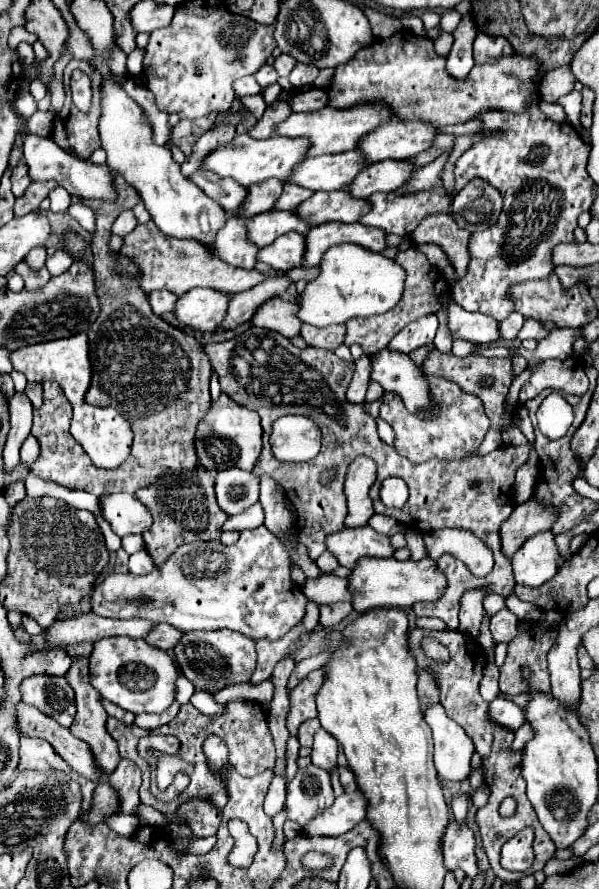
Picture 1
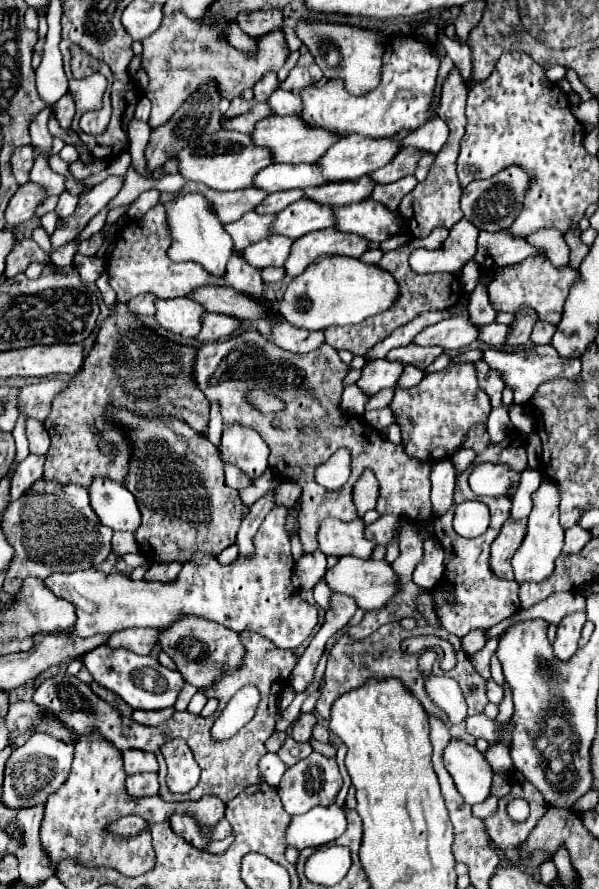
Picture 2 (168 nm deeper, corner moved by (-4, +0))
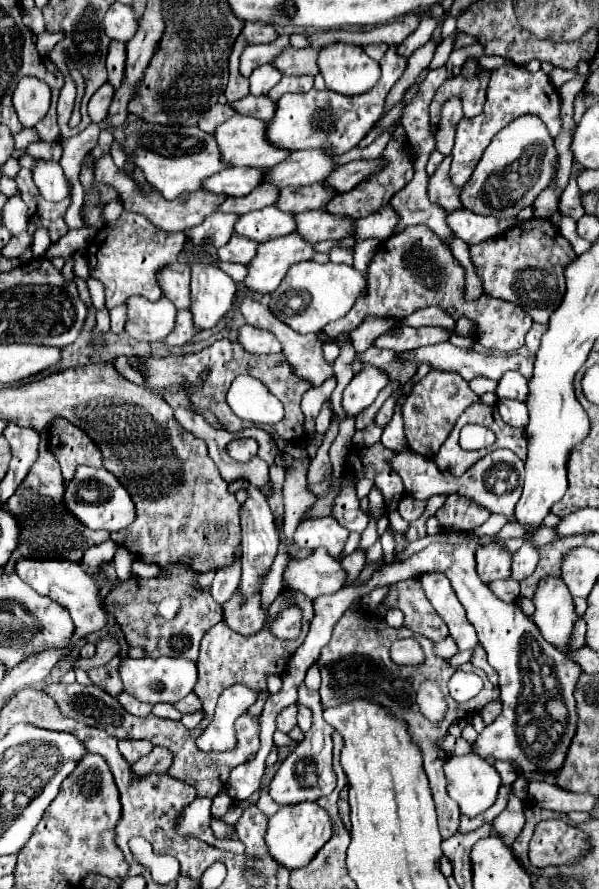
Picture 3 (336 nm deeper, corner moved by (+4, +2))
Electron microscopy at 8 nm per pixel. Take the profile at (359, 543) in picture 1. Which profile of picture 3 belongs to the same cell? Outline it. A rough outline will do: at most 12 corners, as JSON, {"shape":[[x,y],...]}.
{"shape":[[311,517],[295,529],[301,549],[341,555],[349,531],[333,517]]}

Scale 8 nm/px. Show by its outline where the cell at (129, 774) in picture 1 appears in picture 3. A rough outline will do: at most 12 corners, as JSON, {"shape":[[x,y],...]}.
{"shape":[[147,739],[119,741],[119,751],[131,765],[147,755],[153,745]]}

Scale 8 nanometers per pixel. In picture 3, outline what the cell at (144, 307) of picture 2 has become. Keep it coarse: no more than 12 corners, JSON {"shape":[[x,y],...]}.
{"shape":[[125,305],[111,309],[111,333],[121,333]]}

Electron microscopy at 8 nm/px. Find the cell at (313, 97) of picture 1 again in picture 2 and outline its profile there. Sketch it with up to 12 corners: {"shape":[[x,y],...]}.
{"shape":[[277,89],[267,103],[277,115],[303,111],[299,93]]}

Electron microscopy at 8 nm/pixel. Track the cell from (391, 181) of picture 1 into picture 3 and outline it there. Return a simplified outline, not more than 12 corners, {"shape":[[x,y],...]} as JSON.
{"shape":[[325,185],[279,191],[285,213],[323,209],[335,193]]}

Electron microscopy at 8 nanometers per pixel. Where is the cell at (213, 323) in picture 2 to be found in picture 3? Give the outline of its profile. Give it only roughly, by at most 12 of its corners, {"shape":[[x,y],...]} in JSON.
{"shape":[[191,311],[177,313],[173,331],[163,339],[167,345],[185,345],[197,331]]}

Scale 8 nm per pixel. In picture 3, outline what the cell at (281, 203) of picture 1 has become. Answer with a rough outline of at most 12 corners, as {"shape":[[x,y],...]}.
{"shape":[[259,185],[249,195],[227,197],[217,211],[243,215],[275,205],[279,189]]}

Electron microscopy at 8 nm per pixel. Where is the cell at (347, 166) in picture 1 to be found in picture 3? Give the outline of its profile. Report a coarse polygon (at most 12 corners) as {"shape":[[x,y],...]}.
{"shape":[[221,169],[203,181],[215,195],[247,195],[263,169]]}

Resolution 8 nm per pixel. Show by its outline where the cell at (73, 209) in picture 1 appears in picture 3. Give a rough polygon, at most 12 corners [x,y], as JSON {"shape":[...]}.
{"shape":[[37,159],[33,181],[47,201],[61,201],[69,185],[59,161]]}

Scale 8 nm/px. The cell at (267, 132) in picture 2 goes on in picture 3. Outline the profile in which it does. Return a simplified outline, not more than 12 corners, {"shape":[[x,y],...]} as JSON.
{"shape":[[233,115],[213,137],[227,167],[271,167],[287,157],[263,121]]}

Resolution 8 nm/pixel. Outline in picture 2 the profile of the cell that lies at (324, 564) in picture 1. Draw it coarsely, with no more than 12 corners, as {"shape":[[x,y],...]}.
{"shape":[[321,551],[305,553],[293,567],[293,585],[313,589],[327,571]]}

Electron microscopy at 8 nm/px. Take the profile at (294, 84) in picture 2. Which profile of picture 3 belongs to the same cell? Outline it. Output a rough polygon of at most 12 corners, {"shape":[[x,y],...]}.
{"shape":[[283,77],[267,93],[279,101],[285,93],[305,93],[313,87],[313,77]]}

